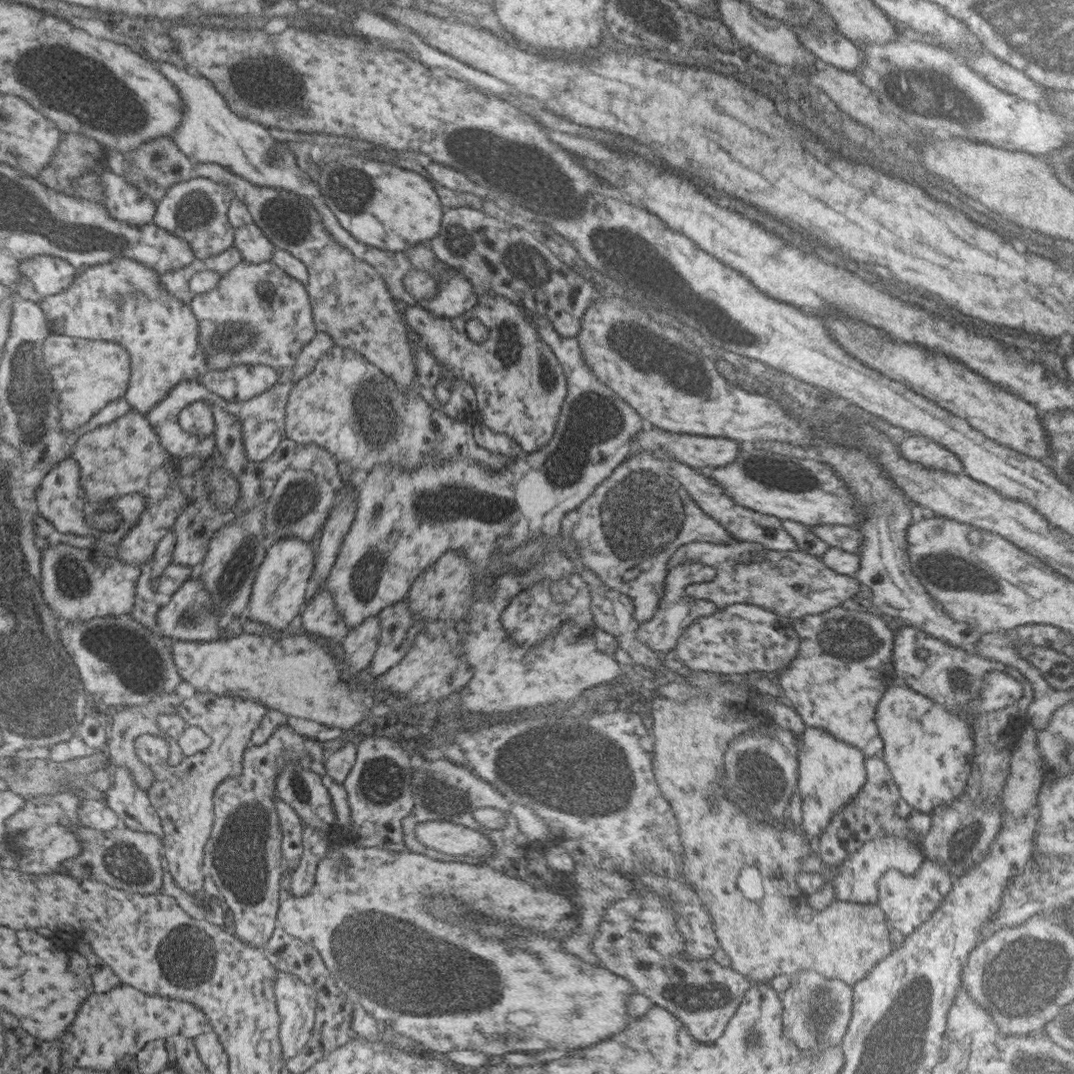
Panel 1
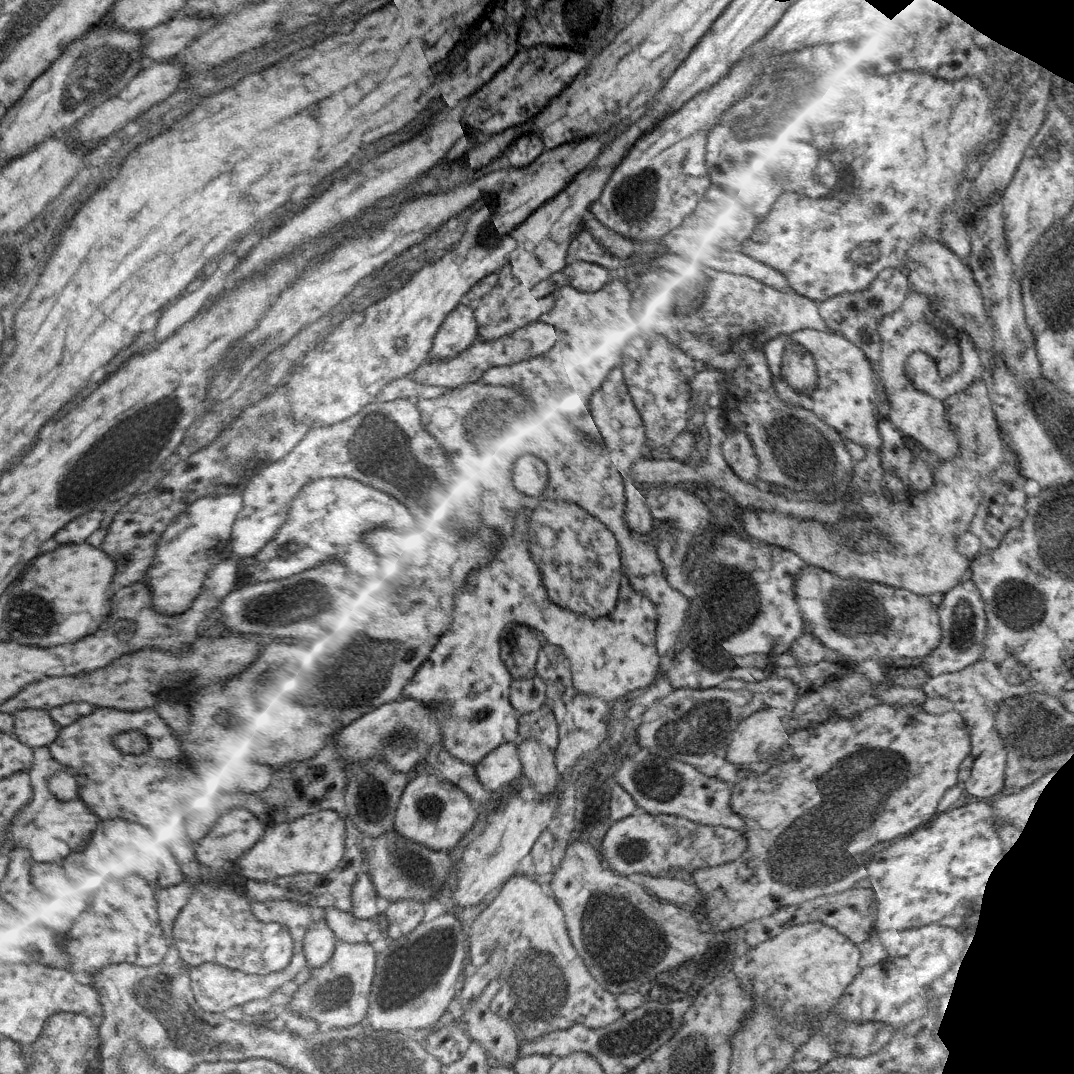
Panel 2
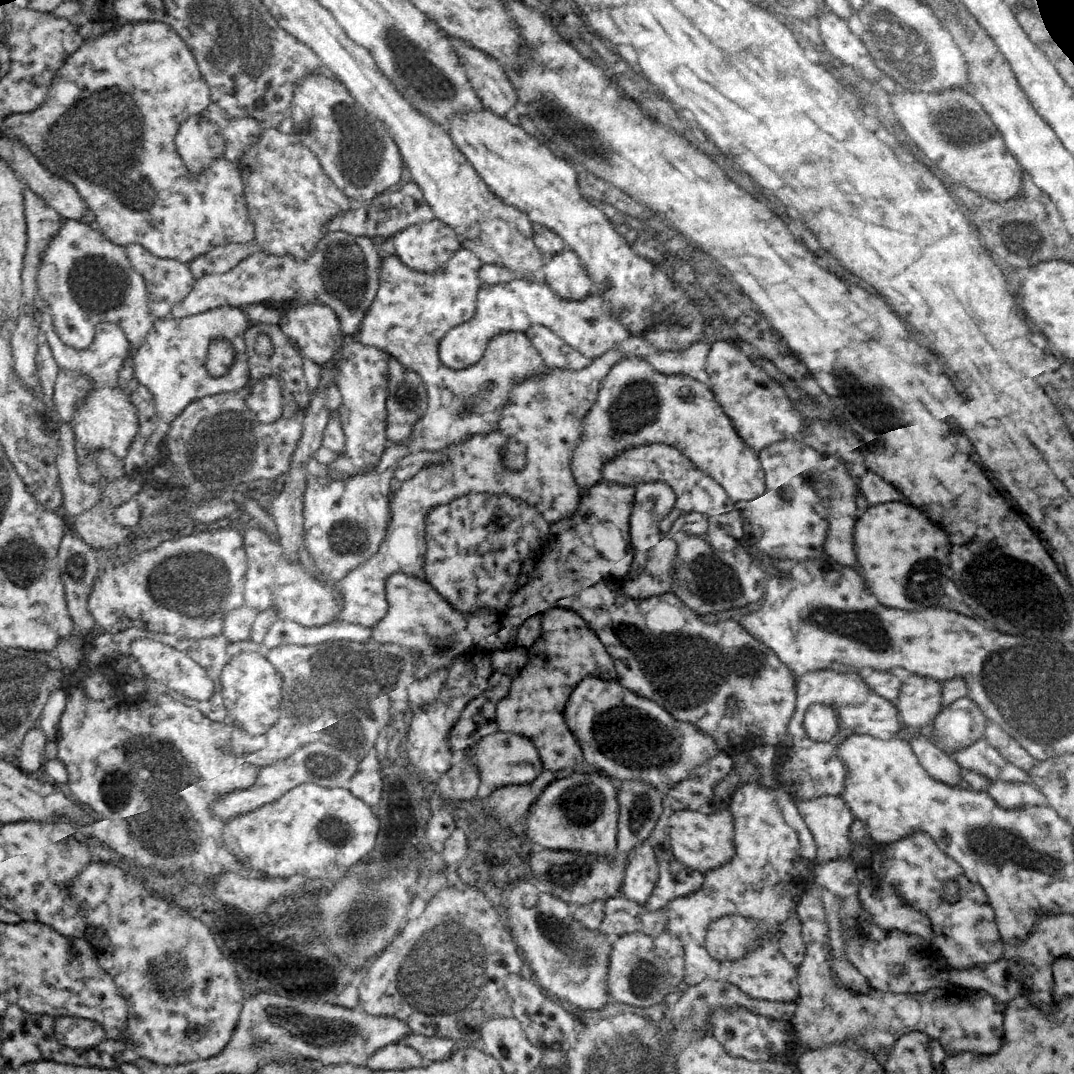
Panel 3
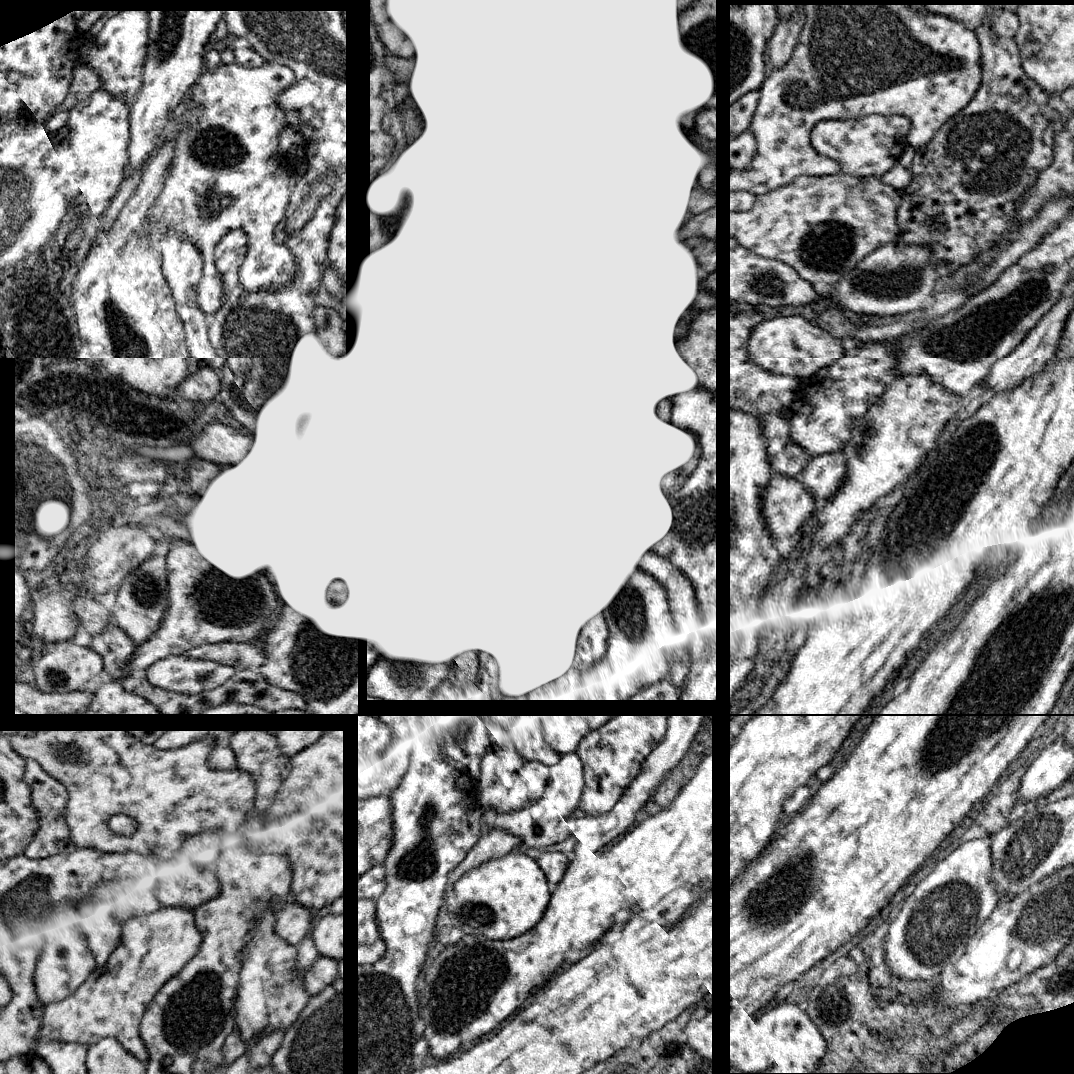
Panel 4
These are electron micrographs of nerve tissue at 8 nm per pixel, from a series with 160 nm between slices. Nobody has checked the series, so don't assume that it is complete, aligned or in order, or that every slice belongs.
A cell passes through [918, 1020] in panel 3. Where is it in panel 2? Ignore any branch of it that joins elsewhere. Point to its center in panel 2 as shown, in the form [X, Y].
[16, 1000]

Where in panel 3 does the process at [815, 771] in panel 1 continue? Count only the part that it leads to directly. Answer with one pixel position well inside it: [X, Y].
[170, 361]

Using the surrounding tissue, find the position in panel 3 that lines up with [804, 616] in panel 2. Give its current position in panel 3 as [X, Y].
[230, 590]

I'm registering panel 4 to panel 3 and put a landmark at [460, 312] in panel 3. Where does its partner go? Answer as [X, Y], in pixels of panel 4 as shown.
[705, 369]

